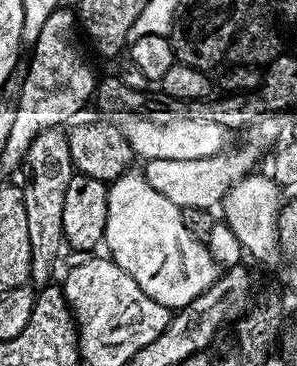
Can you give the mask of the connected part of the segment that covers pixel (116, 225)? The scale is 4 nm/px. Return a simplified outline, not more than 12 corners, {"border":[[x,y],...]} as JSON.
{"border":[[133,168],[104,245],[149,298],[189,306],[221,275],[181,209]]}

